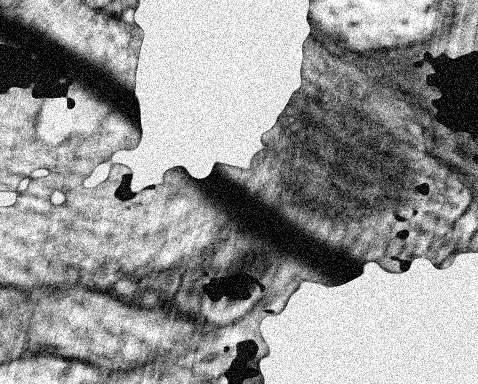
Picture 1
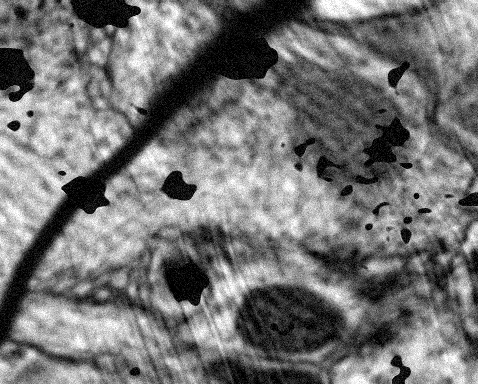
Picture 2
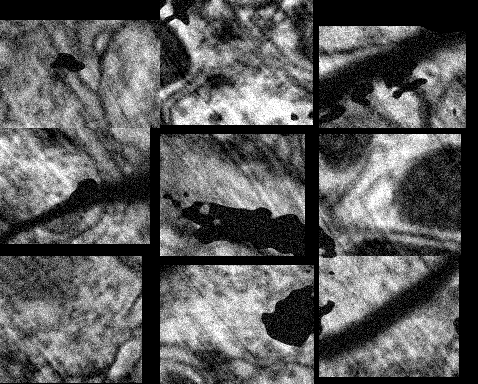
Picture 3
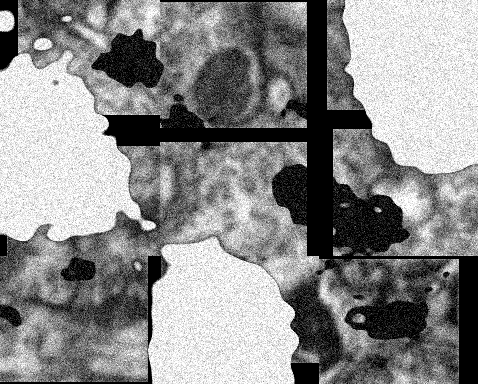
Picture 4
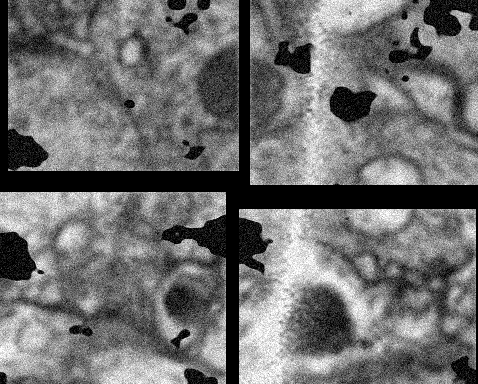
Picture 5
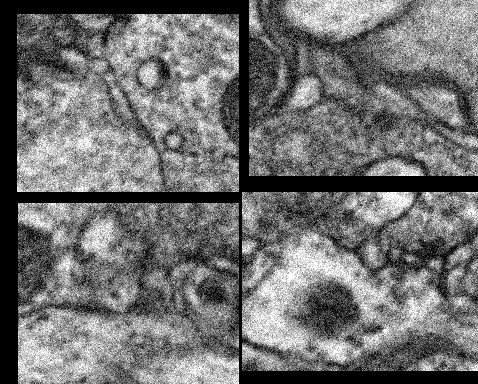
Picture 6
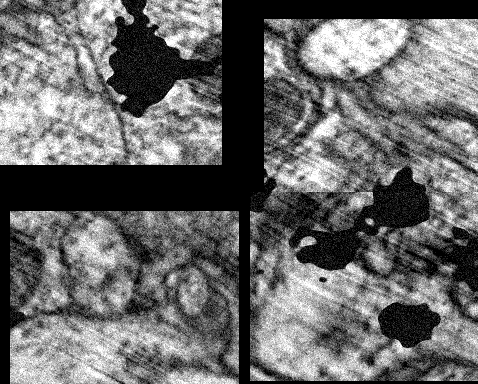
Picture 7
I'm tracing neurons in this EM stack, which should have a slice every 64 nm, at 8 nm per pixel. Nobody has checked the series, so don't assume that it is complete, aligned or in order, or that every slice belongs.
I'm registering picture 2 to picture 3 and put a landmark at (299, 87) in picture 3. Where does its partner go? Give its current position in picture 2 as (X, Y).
(469, 341)

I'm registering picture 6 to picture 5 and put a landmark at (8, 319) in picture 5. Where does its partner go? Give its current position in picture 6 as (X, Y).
(40, 323)

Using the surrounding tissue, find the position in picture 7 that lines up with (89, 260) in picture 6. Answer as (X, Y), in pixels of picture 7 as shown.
(77, 262)

